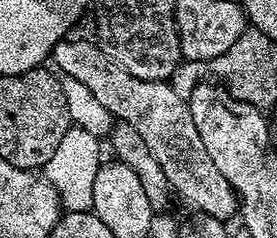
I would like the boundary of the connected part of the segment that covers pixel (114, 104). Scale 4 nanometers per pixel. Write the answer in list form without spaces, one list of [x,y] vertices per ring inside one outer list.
[[[75,38],[62,39],[51,50],[50,58],[53,63],[55,59],[56,63],[54,66],[63,75],[73,77],[73,81],[81,81],[81,85],[89,88],[93,97],[105,105],[112,120],[133,125],[133,129],[141,133],[145,145],[149,145],[149,153],[157,157],[165,177],[169,177],[169,185],[176,196],[183,195],[185,200],[205,211],[203,213],[210,219],[230,222],[230,218],[238,214],[235,190],[218,172],[217,165],[206,152],[184,94],[170,82],[147,81],[130,76],[120,65],[111,61],[95,41],[86,43],[83,39]]]

